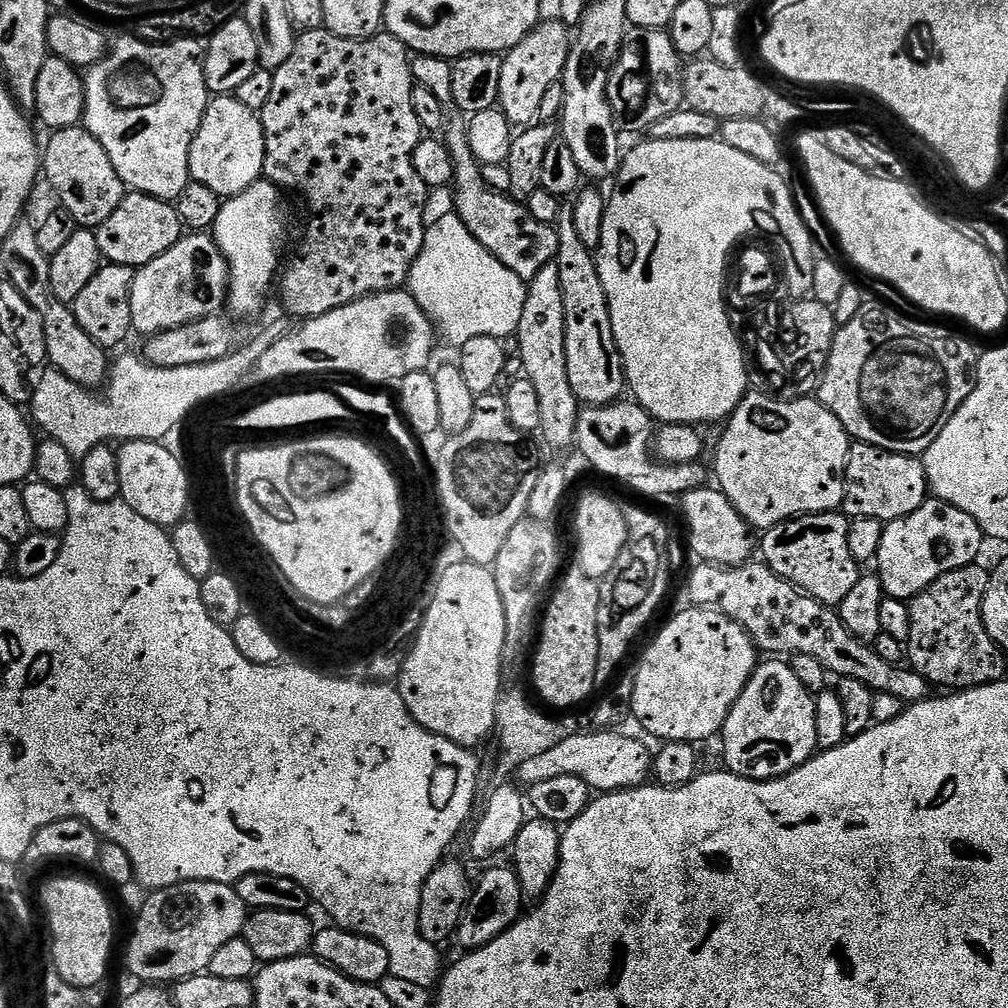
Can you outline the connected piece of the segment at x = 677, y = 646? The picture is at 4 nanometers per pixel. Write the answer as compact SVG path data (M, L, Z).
M699 606L685 607L685 612L680 612L656 637L652 640L652 645L644 652L644 657L640 660L640 665L636 668L636 680L631 681L632 685L632 716L637 720L646 731L652 736L657 736L657 741L667 742L670 740L686 740L689 742L701 742L700 740L708 740L711 736L719 737L721 735L724 723L728 717L728 711L734 706L734 702L738 702L738 698L742 694L742 690L748 684L748 679L758 667L758 649L748 636L747 630L737 622L731 620L710 608L702 608Z

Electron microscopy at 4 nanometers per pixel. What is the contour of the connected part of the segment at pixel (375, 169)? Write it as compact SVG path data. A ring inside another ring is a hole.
M322 27L318 30L299 33L290 58L286 58L286 62L282 62L282 66L278 66L273 71L272 77L274 86L270 90L270 99L266 101L266 106L258 114L266 142L263 179L270 181L285 193L297 192L304 199L304 204L308 207L309 214L312 215L308 220L308 229L304 232L304 241L300 244L300 253L289 264L287 261L278 280L280 300L284 303L285 310L292 316L311 318L330 314L330 310L338 310L350 302L360 300L363 296L403 289L407 285L412 263L418 258L424 245L426 231L424 207L427 206L428 196L430 196L429 188L422 182L422 178L418 178L418 170L414 170L412 161L414 150L422 139L422 129L418 122L418 114L414 114L412 105L414 81L409 48L385 30L368 40L351 40L338 38L333 32Z

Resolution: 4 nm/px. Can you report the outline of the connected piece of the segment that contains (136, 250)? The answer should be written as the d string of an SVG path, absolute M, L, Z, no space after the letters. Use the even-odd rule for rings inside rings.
M129 191L118 210L114 210L114 214L110 214L110 218L95 229L95 234L98 250L107 263L121 264L135 270L154 262L158 254L166 254L170 246L177 244L182 235L182 225L175 203Z

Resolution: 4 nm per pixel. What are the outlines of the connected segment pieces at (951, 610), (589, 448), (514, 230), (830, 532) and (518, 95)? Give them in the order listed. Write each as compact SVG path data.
M976 563L967 564L950 574L942 574L929 587L932 592L948 592L948 596L944 594L944 598L940 598L938 594L938 598L924 598L922 602L913 596L908 604L910 634L906 656L911 667L928 679L929 685L941 684L944 690L963 690L997 684L1005 679L1005 653L990 638L982 618L982 602L989 575Z
M617 402L615 404L598 404L581 407L576 423L575 447L580 447L584 460L592 468L597 468L604 476L641 492L644 496L673 496L679 498L686 492L705 487L710 480L710 472L703 468L703 463L665 464L654 455L654 421L641 404L635 402Z
M463 123L456 124L452 129L449 127L443 133L444 144L450 150L452 162L456 165L456 175L454 177L454 189L456 188L456 208L455 215L460 217L461 222L518 278L525 282L534 278L542 266L553 263L558 250L558 233L551 224L538 222L521 201L512 199L511 195L503 192L495 192L493 188L484 183L481 165L476 163L474 154L470 150L468 134Z
M839 511L808 513L775 524L763 533L763 563L820 604L837 607L854 590L862 575L859 561L850 553L850 524L849 517Z
M559 18L545 19L503 57L502 82L498 107L514 126L528 126L539 117L542 98L550 86L561 83L566 58L572 49L573 33Z

